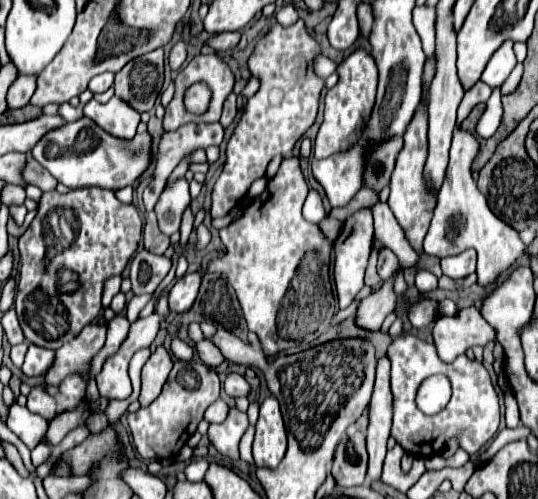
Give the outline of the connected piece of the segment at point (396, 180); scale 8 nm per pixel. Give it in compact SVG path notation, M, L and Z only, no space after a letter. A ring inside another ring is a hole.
M432 54L428 60L426 60L426 66L424 66L424 88L422 88L422 102L414 114L414 118L410 120L406 132L404 132L404 146L398 154L398 160L396 160L396 168L392 172L392 182L390 182L390 198L388 198L388 204L396 216L396 220L400 222L400 226L404 228L406 232L406 238L410 240L412 248L416 252L422 252L422 240L426 236L426 230L430 226L430 218L432 218L432 208L436 204L436 198L430 190L426 190L424 186L424 178L422 178L422 168L424 168L424 162L426 162L426 134L428 134L428 102L426 100L426 92L430 92L430 80L434 78L434 62L436 62L436 56Z

